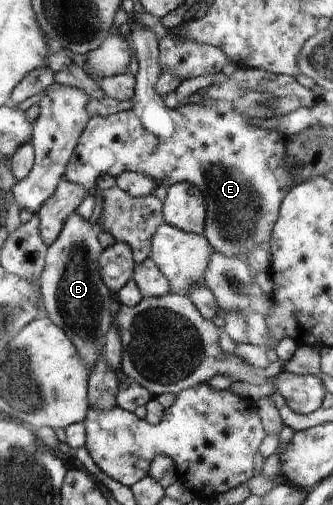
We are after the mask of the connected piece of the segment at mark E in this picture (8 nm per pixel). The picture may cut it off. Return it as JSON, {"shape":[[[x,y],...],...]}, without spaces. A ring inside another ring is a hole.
{"shape":[[[136,21],[128,41],[139,64],[135,75],[135,93],[131,98],[132,108],[110,116],[94,115],[89,118],[66,165],[64,179],[81,184],[88,192],[92,192],[95,180],[101,174],[116,178],[126,171],[149,176],[156,184],[166,187],[182,181],[189,182],[204,193],[207,208],[204,235],[214,252],[246,259],[262,244],[267,247],[282,199],[295,186],[285,162],[287,137],[257,125],[252,120],[254,117],[235,109],[230,101],[207,100],[169,109],[155,89],[163,71],[159,65],[160,41],[152,30]]]}

